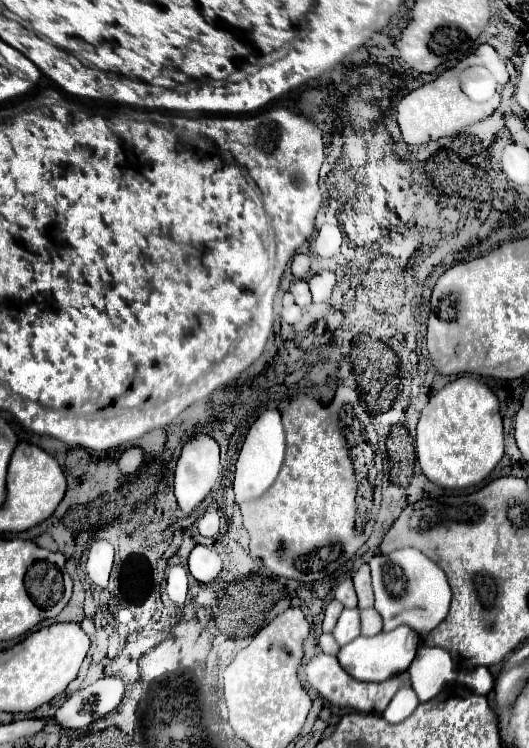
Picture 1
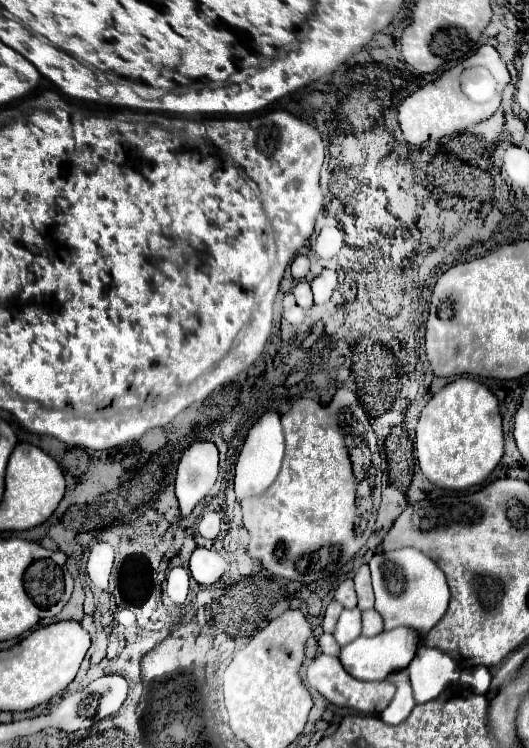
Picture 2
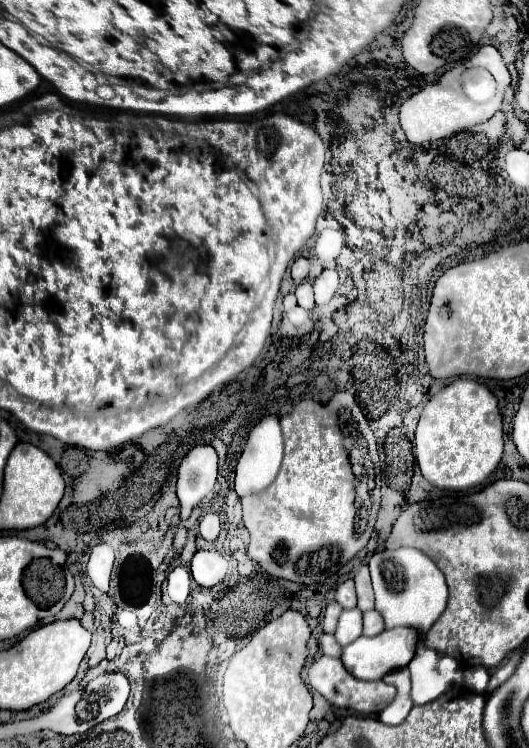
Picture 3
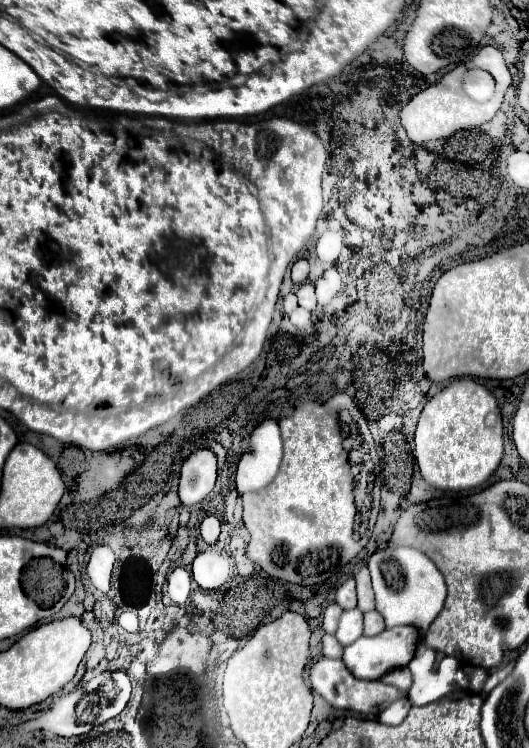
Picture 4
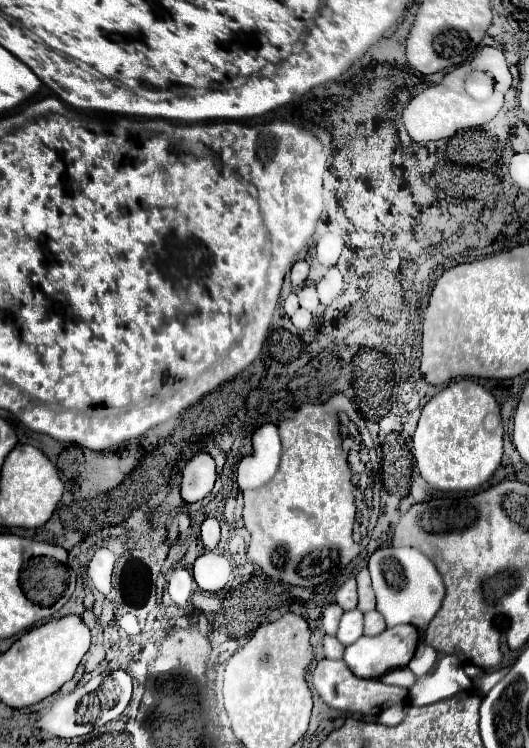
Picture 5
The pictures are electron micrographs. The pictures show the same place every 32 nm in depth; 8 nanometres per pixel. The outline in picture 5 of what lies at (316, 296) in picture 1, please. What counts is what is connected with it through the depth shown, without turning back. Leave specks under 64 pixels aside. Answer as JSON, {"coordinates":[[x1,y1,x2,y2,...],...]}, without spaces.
{"coordinates":[[330,268,326,272,326,276,320,282,316,282,316,290,318,290,320,304,328,306,342,292,342,276,340,276,340,272,336,268]]}

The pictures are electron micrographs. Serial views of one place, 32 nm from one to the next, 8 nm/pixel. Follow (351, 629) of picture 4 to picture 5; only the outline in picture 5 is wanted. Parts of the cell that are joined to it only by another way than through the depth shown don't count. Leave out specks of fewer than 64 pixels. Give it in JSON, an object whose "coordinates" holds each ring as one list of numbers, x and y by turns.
{"coordinates":[[348,610,340,618,340,628,336,632,336,638,348,646,356,642,362,636,362,612,360,610]]}

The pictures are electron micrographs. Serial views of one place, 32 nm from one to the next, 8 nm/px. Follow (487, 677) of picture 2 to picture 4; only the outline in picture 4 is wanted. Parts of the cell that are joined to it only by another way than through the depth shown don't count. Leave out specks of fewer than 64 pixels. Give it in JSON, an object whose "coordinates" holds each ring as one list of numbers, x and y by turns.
{"coordinates":[[476,666,476,668,468,674,468,688,470,688,472,692,482,692,484,682,486,682,486,676,488,676,488,672,486,672,484,668]]}

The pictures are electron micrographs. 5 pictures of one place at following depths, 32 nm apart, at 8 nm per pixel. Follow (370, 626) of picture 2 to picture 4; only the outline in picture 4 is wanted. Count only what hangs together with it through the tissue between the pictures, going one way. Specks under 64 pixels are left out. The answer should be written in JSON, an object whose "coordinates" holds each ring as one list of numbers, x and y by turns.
{"coordinates":[[372,610,364,614,364,636,376,636,384,630,384,618]]}

